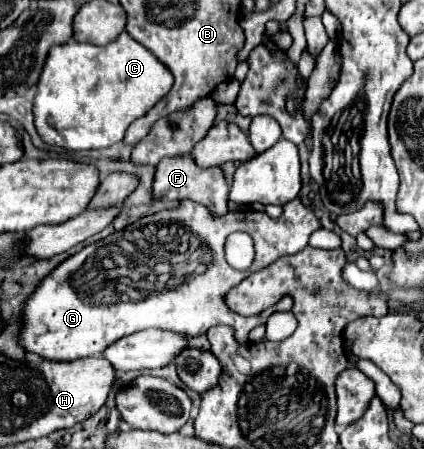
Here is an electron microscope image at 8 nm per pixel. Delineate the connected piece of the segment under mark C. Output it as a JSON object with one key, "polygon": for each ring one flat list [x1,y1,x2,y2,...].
{"polygon":[[127,32,107,46,79,42,53,46,33,100,35,128,49,146,67,150,109,148,121,142,129,124,145,116,171,86,171,70,163,68,159,58]]}

